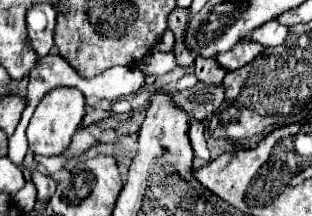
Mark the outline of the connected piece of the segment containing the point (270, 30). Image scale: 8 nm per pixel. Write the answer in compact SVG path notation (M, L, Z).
M269 21L259 29L255 29L255 33L251 33L251 39L263 47L275 47L275 45L283 45L287 33L289 29L285 25L279 25L277 21Z

